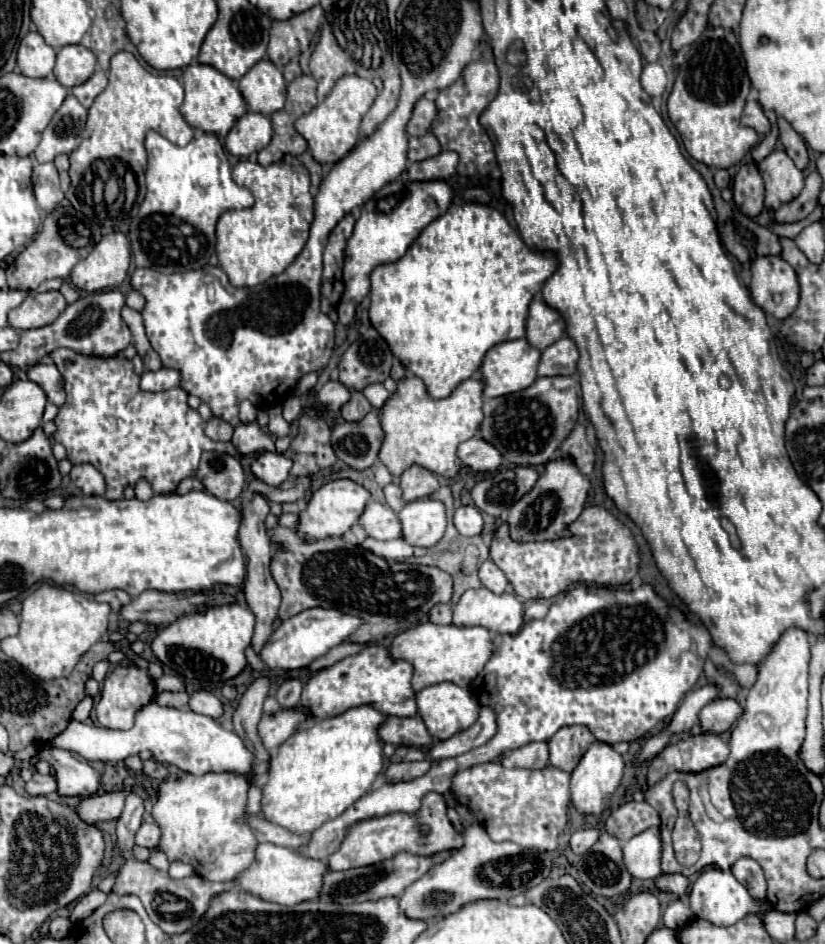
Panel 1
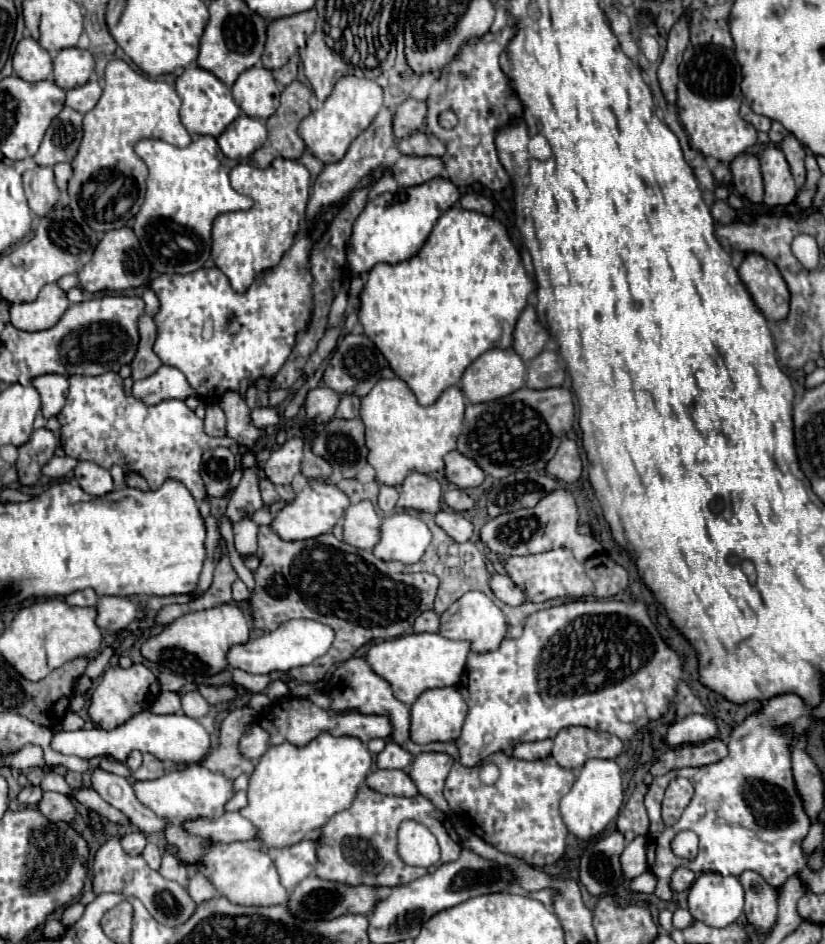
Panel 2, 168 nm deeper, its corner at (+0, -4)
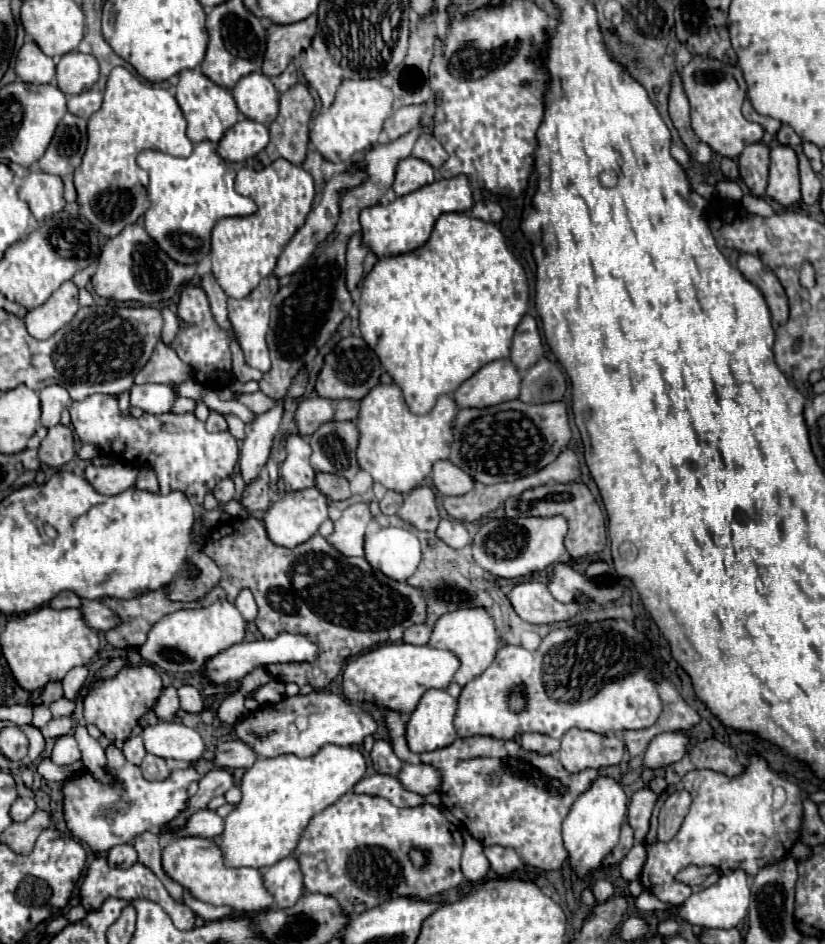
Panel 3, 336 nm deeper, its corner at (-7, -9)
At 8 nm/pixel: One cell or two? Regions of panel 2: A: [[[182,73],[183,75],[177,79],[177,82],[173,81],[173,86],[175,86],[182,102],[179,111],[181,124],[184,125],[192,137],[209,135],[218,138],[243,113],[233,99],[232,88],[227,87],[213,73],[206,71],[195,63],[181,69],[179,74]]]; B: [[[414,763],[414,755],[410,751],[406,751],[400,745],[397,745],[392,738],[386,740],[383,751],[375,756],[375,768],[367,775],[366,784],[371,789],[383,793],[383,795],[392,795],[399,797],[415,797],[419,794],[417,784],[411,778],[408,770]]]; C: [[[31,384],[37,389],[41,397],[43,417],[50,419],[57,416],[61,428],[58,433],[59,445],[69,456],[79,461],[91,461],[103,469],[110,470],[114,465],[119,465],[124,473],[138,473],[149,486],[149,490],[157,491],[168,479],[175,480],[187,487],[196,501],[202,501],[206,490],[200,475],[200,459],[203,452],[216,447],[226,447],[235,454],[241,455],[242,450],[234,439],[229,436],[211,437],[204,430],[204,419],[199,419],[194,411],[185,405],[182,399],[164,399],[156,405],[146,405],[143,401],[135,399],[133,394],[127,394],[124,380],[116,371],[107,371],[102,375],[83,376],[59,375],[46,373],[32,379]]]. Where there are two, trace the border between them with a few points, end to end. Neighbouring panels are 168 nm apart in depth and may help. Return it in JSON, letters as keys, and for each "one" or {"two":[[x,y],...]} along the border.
{"A":"one","B":{"two":[[375,768],[401,768],[407,770]]},"C":{"two":[[68,378],[69,386],[65,402],[57,415]]}}

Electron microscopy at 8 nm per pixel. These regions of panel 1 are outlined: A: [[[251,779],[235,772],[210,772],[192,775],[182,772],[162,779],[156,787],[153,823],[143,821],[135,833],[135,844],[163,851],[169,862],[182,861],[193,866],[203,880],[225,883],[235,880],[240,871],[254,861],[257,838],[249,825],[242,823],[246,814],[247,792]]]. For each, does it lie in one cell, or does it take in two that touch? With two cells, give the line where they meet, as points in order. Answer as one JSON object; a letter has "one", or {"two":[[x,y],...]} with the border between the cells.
{"A":{"two":[[154,821],[160,830],[158,846]]}}

